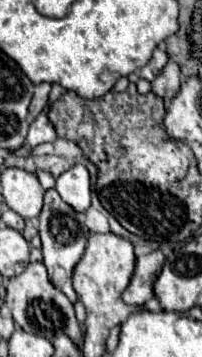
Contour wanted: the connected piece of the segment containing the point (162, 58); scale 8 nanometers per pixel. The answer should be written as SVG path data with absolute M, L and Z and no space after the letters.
M157 47L155 51L153 51L153 57L151 57L151 61L139 71L139 75L143 77L143 79L147 79L147 81L151 81L163 67L165 67L165 63L167 63L167 53L165 53L165 49L163 47Z

